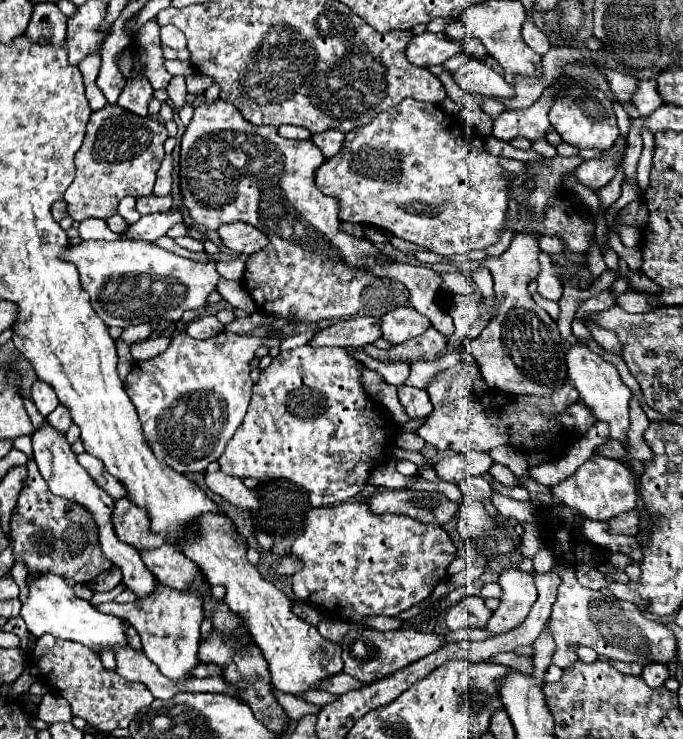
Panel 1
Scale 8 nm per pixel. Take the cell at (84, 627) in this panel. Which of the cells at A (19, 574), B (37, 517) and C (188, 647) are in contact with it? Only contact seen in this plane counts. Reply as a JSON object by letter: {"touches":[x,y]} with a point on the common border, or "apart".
{"A":{"touches":[28,591]},"B":{"touches":[51,572]},"C":{"touches":[108,613]}}

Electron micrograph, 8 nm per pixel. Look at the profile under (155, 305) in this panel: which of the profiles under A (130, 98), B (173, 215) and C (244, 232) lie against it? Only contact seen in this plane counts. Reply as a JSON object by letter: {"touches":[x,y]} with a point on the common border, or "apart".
{"A":"apart","B":{"touches":[137,239]},"C":"apart"}

